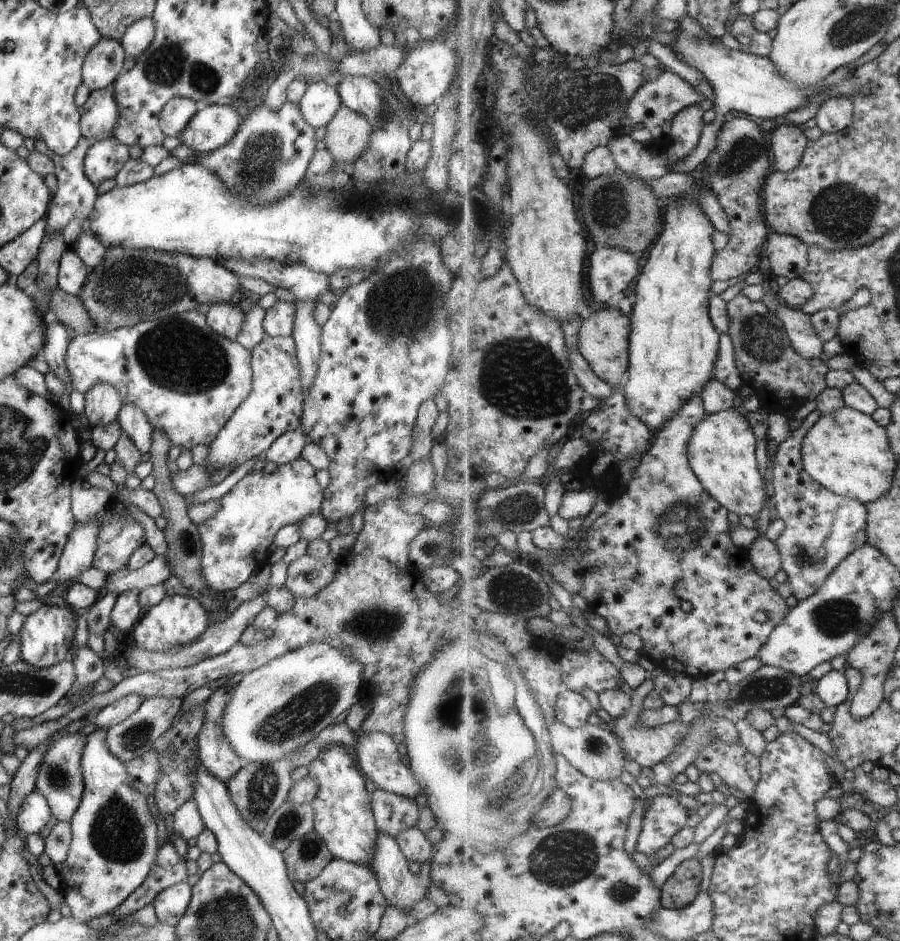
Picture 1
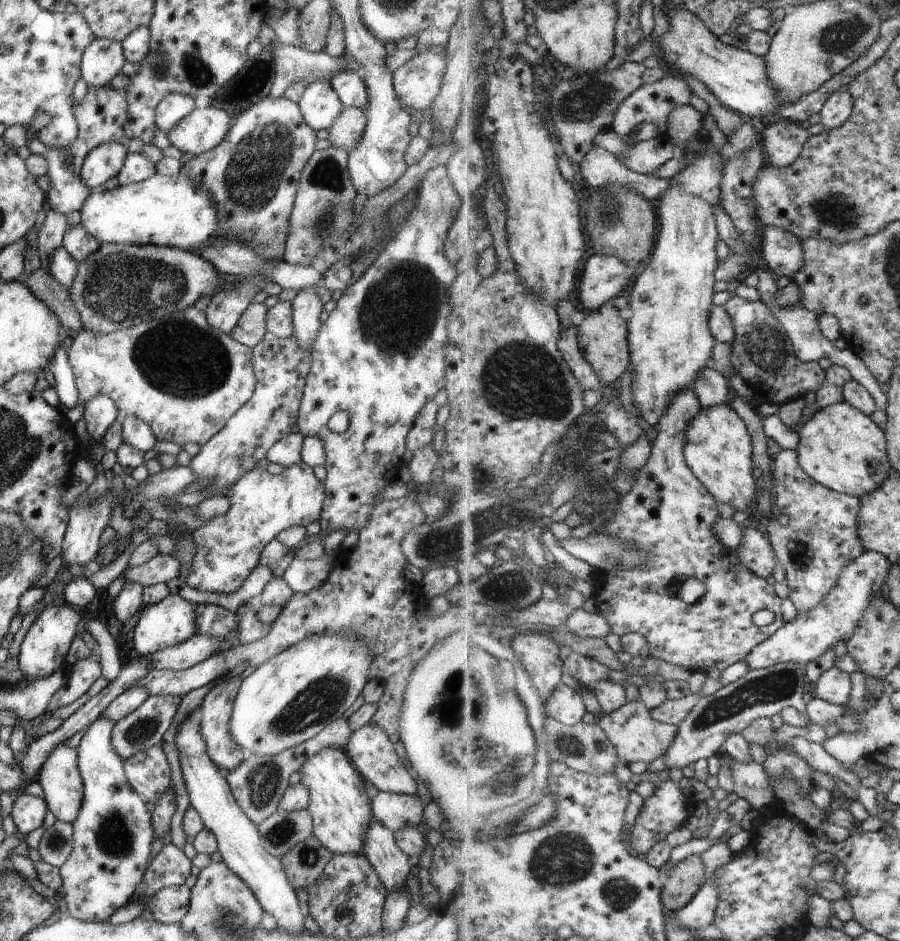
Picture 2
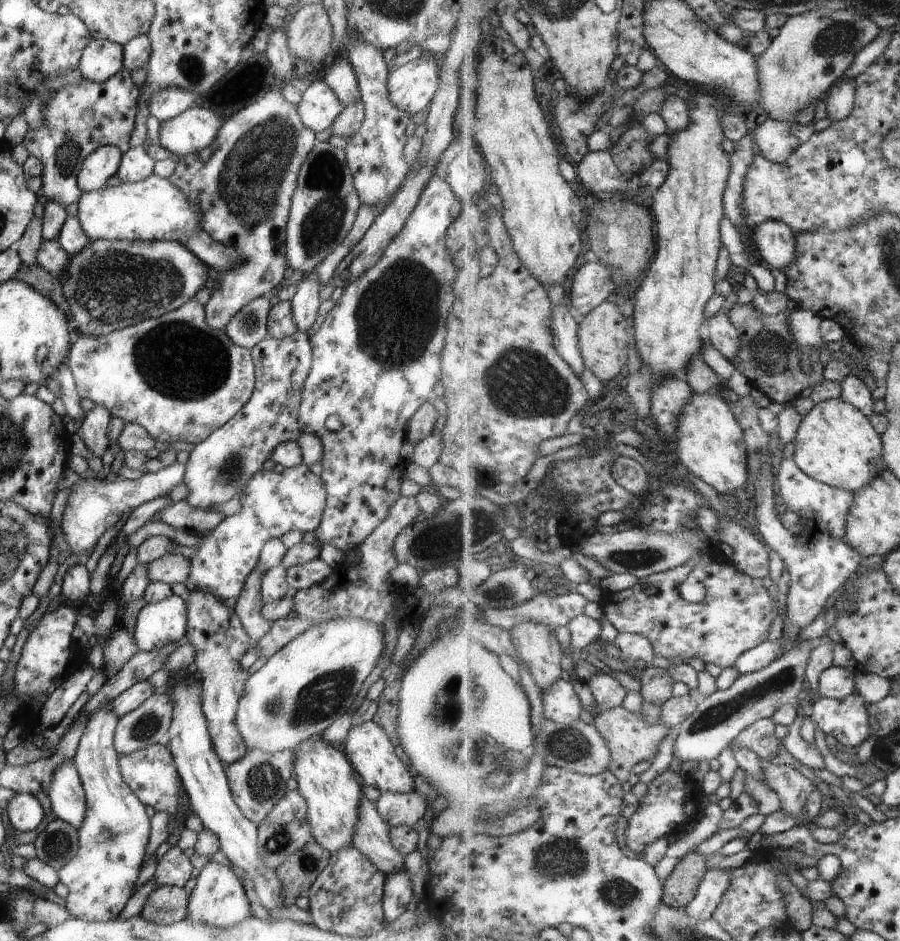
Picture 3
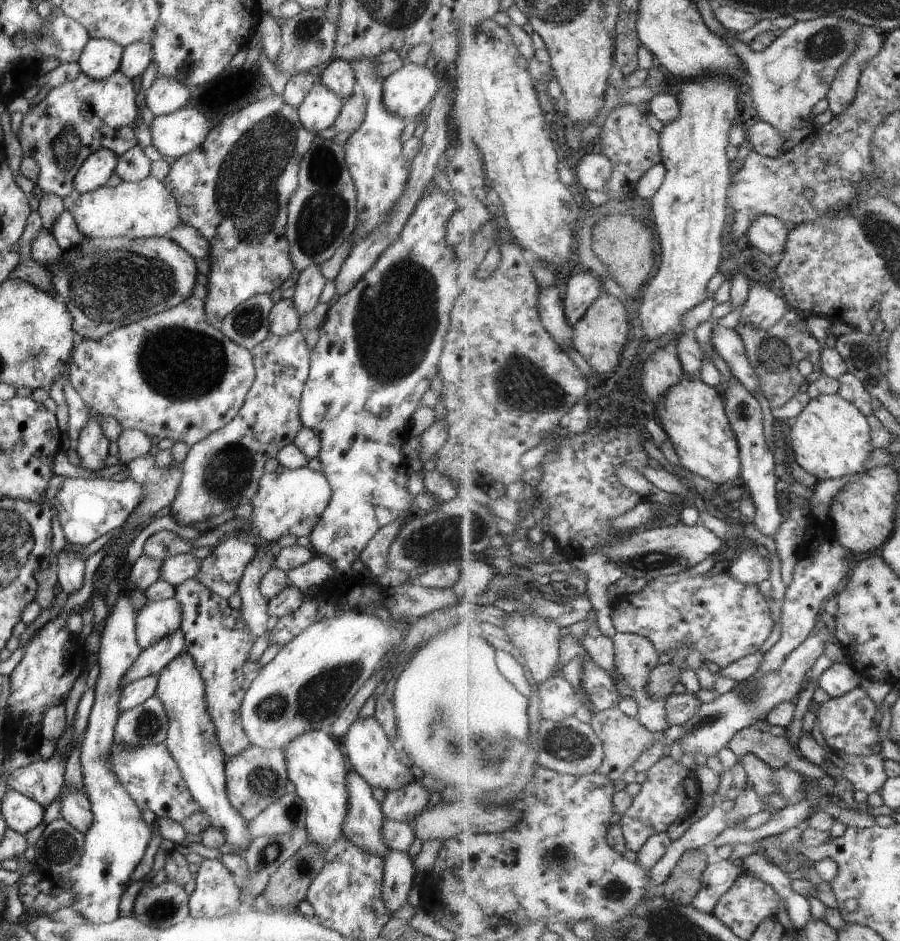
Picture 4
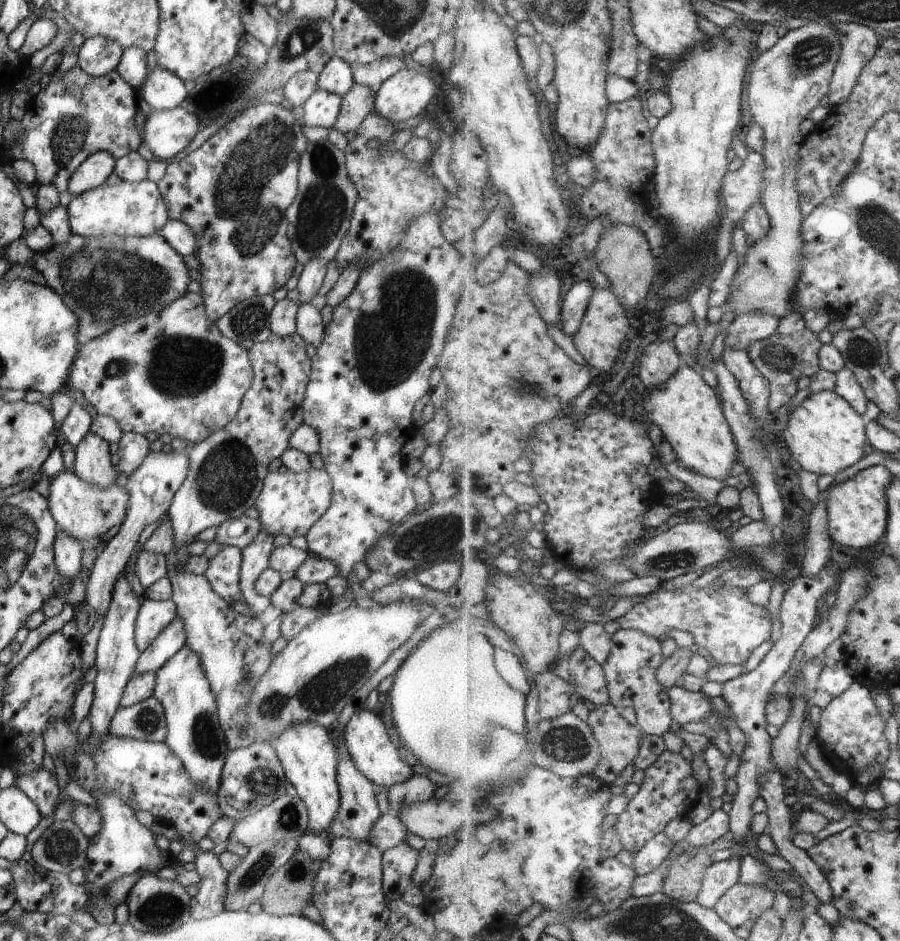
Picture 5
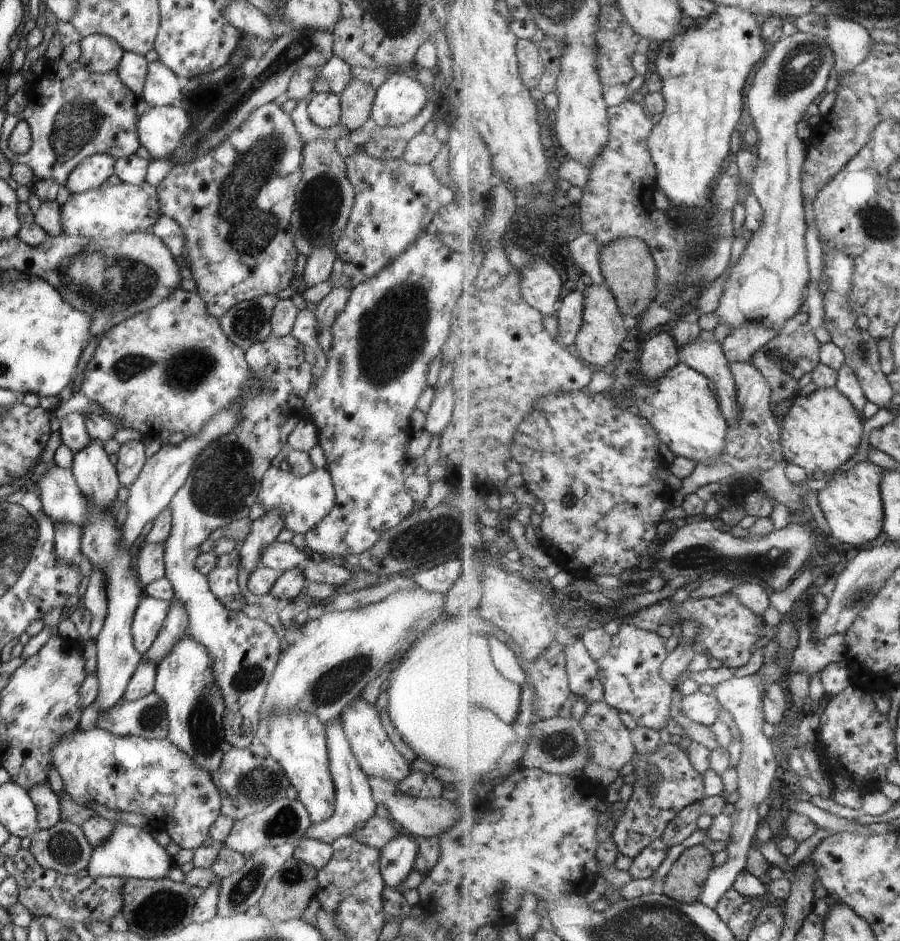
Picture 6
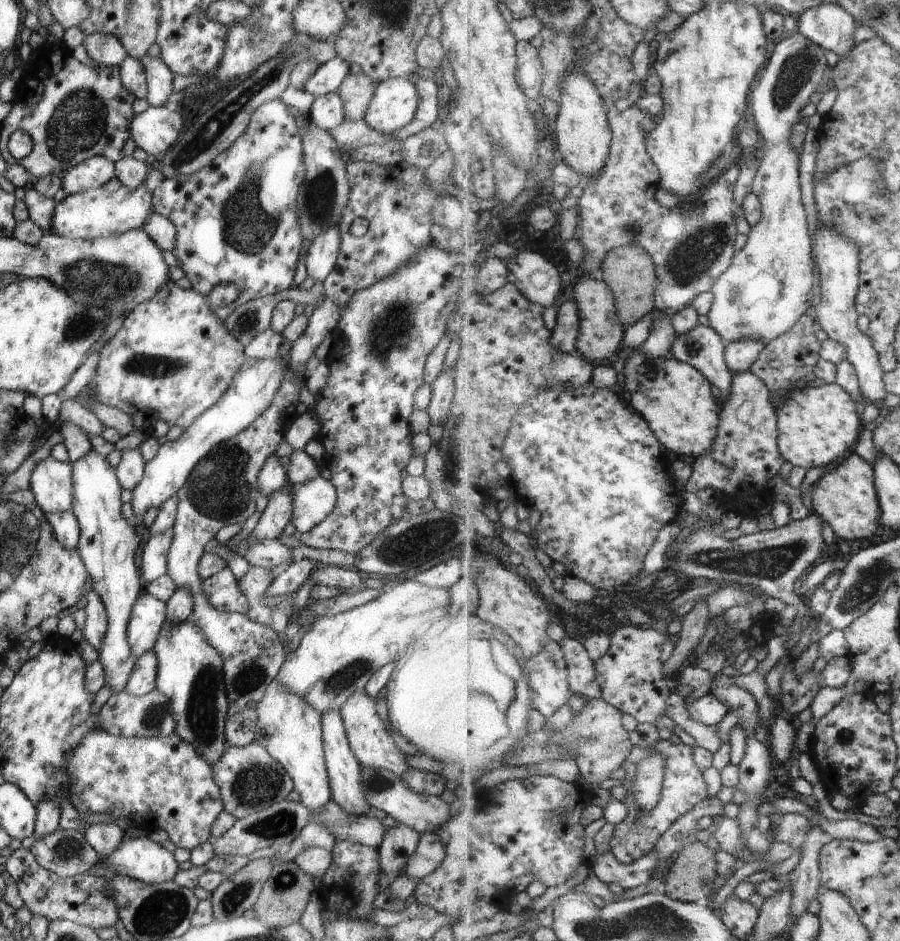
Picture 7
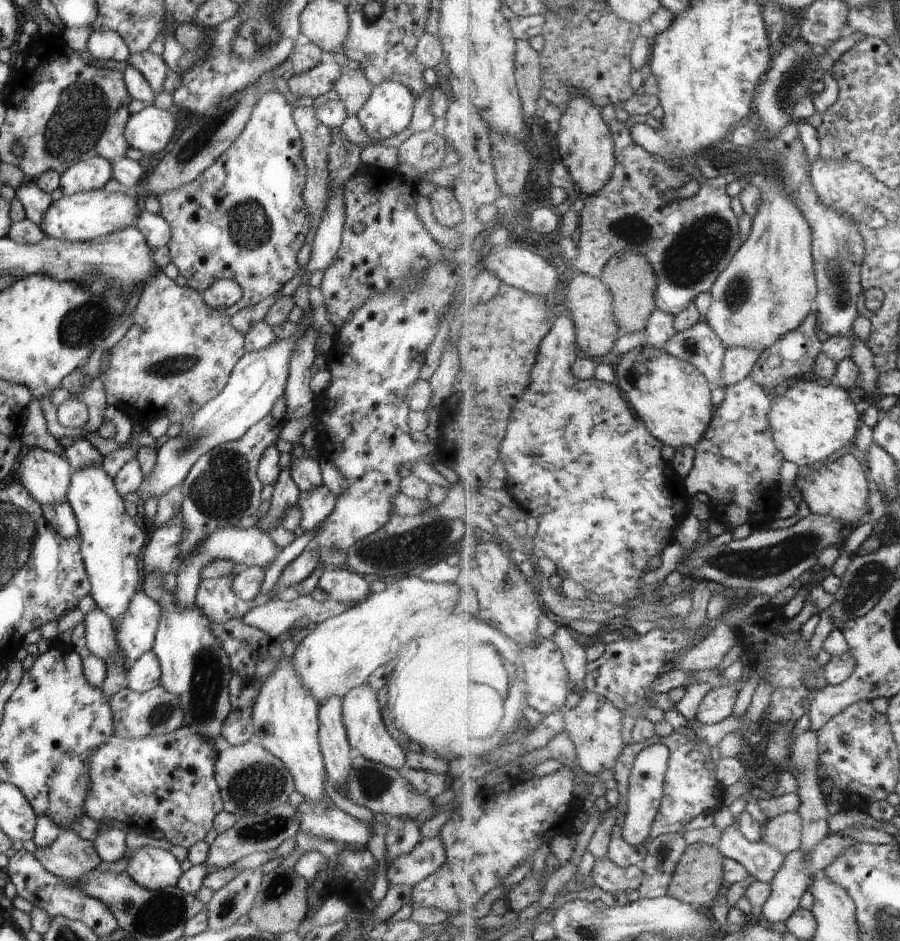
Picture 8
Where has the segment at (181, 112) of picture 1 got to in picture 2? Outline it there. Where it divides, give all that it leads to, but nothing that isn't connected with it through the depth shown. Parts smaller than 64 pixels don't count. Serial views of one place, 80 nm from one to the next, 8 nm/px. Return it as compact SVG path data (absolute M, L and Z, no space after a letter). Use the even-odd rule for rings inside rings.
M170 92L164 94L155 105L154 110L154 123L157 128L166 134L166 132L180 121L189 111L192 111L193 97L184 94L177 94Z

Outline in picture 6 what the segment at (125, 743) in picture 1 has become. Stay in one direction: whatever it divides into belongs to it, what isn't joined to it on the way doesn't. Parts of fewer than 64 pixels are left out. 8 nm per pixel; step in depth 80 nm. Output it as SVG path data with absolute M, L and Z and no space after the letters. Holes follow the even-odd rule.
M153 691L132 701L119 699L112 707L97 715L94 720L94 730L100 729L121 736L133 735L144 739L162 739L168 731L164 702Z

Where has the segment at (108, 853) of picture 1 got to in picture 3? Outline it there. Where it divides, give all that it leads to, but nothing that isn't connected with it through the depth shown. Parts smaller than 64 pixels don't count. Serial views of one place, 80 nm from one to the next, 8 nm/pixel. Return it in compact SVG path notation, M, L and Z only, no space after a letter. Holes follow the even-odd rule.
M105 702L95 712L92 712L84 724L81 738L75 754L72 756L74 767L78 772L82 787L84 788L85 818L77 828L78 845L75 856L58 868L58 882L68 888L64 907L75 919L87 922L103 922L115 919L124 908L127 899L137 878L137 874L144 862L145 845L150 831L150 819L143 809L144 804L131 792L131 789L122 779L118 752L113 746L114 728L118 716L113 712L110 702Z

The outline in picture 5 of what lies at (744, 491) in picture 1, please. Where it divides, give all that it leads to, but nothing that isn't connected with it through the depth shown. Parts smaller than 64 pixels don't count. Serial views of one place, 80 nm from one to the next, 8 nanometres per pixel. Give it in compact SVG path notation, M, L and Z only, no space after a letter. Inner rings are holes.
M689 366L680 368L660 388L647 389L643 406L648 419L661 430L683 466L703 476L724 480L739 460L739 446L724 415L718 390L703 380L700 371Z

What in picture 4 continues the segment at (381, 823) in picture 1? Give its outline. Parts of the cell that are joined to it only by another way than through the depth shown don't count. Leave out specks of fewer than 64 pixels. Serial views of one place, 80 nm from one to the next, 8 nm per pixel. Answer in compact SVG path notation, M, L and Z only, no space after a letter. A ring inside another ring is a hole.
M411 780L396 789L385 791L385 798L380 803L382 818L408 824L432 799L430 792L419 785L418 780Z

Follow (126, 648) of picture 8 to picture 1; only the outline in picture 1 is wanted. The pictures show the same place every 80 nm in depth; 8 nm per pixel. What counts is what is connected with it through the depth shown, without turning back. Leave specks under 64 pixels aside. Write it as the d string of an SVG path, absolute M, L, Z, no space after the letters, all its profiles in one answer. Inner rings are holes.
M165 595L157 604L154 604L143 613L143 616L133 626L133 640L135 646L144 651L166 651L174 646L181 645L200 636L209 626L208 616L202 604L193 597L185 595Z

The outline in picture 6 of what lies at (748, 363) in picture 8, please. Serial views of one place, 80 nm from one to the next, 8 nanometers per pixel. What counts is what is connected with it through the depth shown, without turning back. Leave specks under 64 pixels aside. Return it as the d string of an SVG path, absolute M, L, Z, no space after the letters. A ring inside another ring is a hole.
M750 322L744 327L731 330L722 346L730 363L751 363L755 353L777 336L779 332L775 329L764 327L758 322Z

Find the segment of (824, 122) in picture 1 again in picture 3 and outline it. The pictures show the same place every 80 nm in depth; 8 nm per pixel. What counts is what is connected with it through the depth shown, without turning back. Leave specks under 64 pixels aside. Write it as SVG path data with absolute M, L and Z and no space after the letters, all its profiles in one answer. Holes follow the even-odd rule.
M839 79L826 96L827 116L833 121L843 120L851 114L856 101L856 82L853 79Z

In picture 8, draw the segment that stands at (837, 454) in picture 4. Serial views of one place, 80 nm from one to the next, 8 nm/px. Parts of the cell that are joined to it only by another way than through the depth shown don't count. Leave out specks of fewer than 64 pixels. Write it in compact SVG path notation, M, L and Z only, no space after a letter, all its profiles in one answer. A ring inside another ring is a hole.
M803 378L799 381L791 382L778 392L778 397L773 404L773 410L771 410L771 426L773 426L777 449L787 461L792 462L797 467L808 466L811 468L817 466L817 464L825 464L825 462L832 460L829 458L831 454L843 448L846 444L854 444L855 433L861 421L859 415L862 406L855 405L847 389L833 384L823 386L819 382Z

